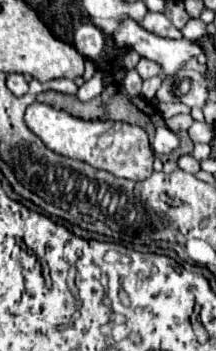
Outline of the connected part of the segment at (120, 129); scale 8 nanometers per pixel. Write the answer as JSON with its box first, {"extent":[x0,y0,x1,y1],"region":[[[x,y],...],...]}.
{"extent":[25,101,155,181],"region":[[[37,101],[27,107],[25,125],[45,143],[47,149],[65,155],[69,159],[89,163],[95,169],[105,169],[115,177],[145,181],[153,173],[155,155],[151,151],[149,137],[137,125],[129,125],[121,121],[85,121]]]}

